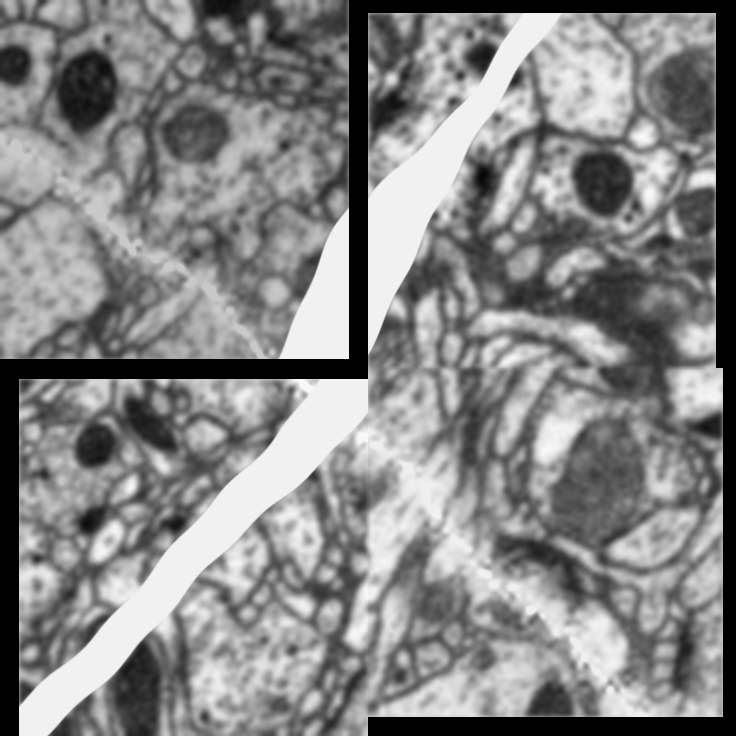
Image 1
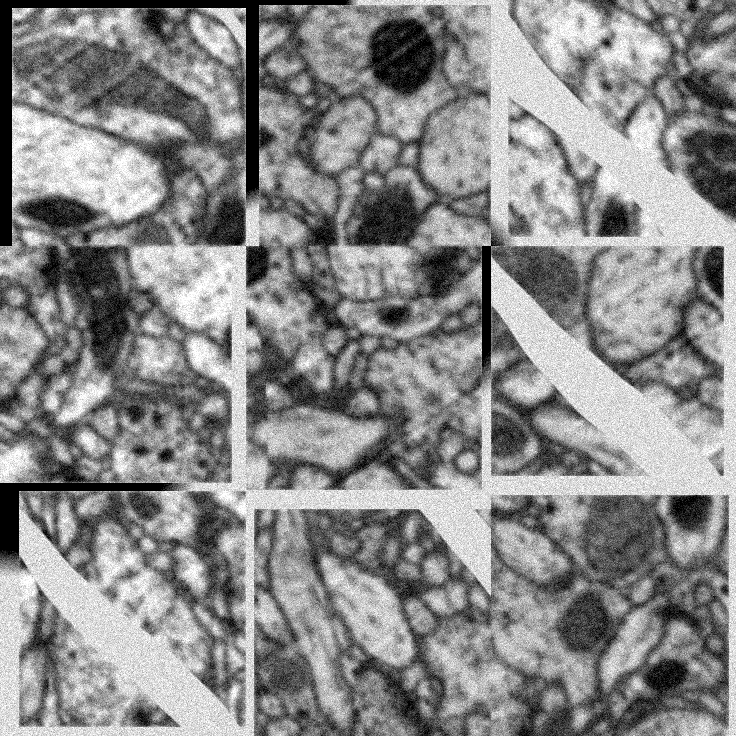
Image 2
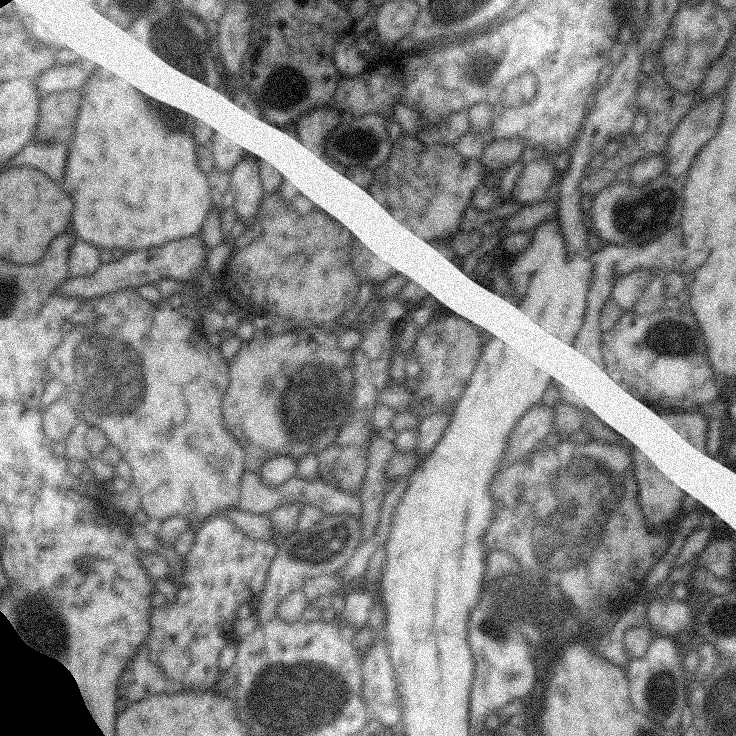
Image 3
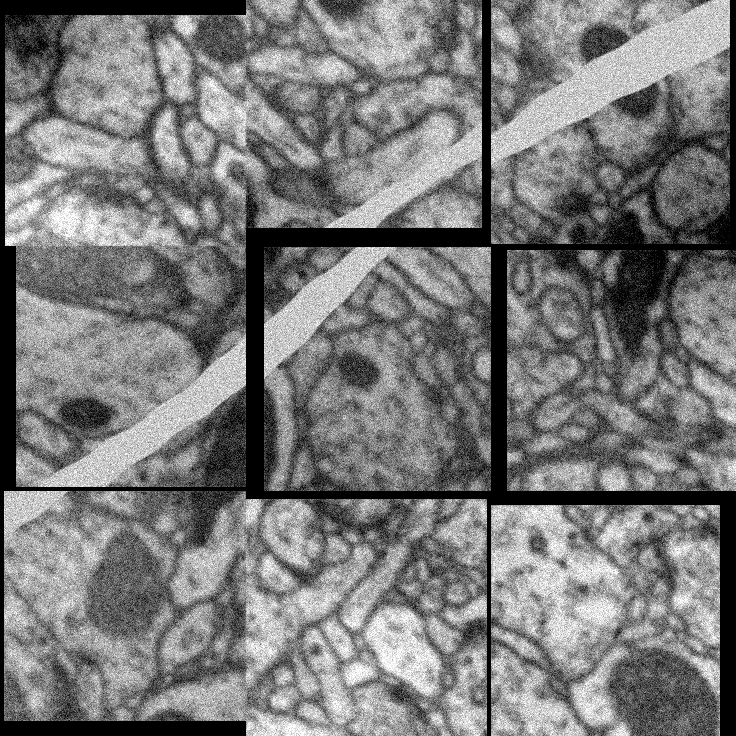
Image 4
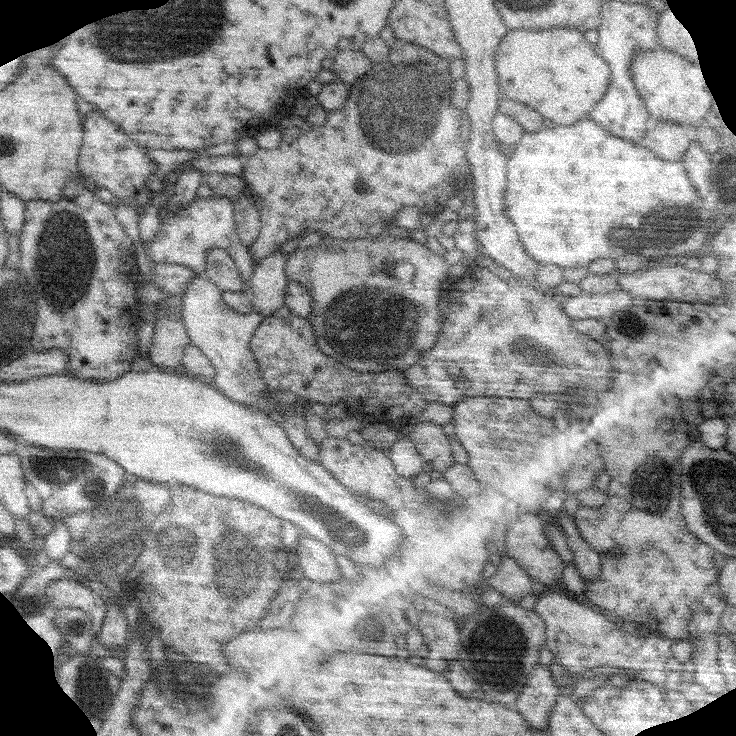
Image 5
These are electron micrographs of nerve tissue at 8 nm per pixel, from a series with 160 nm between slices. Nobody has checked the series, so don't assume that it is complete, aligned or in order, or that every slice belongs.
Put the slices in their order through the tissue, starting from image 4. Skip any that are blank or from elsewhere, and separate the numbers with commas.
4, 2, 1, 3, 5

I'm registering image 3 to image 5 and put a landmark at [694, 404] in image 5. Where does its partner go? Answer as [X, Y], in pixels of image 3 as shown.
[374, 36]

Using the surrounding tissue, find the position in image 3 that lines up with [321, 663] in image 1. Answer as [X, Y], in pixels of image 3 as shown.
[568, 143]

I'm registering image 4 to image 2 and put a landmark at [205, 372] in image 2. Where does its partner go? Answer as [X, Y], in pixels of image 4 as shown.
[725, 430]

